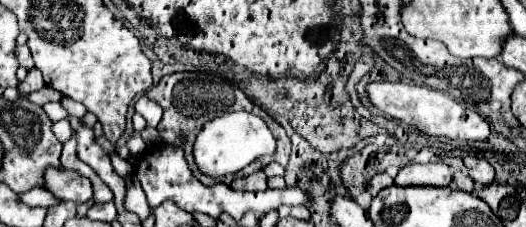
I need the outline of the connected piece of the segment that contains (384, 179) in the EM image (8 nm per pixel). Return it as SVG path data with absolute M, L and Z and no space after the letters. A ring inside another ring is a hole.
M379 173L379 175L375 175L375 177L369 181L367 191L375 197L381 189L385 189L385 187L389 187L389 185L393 185L393 179L391 179L387 173Z

